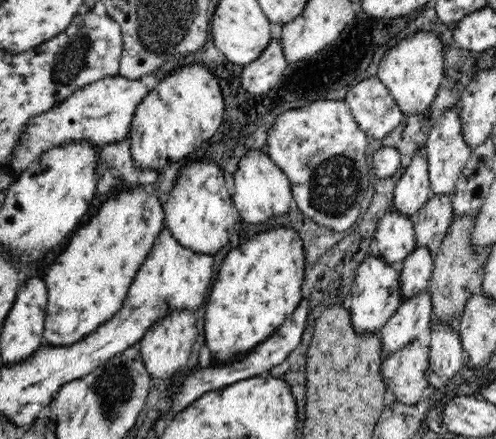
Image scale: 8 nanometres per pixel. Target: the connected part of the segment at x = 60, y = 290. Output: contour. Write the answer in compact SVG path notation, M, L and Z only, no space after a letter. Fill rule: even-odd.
M140 185L112 193L90 224L72 236L66 252L62 252L46 270L44 282L48 286L48 308L44 343L58 348L70 346L118 314L138 268L146 260L162 229L163 205L152 194L152 188L146 192Z

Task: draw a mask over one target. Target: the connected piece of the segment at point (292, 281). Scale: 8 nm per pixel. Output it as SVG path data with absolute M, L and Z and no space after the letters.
M286 227L262 231L226 256L206 302L204 340L210 349L210 366L244 360L248 352L276 332L303 298L304 268L304 244Z

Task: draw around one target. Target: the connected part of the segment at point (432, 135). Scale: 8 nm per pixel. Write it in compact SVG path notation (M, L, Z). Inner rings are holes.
M458 108L446 111L434 122L432 132L428 131L426 139L425 155L429 169L430 190L433 195L450 195L454 192L455 184L459 176L462 175L462 170L471 155L470 147L462 139L462 127L460 127Z

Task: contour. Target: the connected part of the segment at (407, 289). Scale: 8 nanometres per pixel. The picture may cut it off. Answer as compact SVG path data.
M415 248L400 266L400 293L402 302L413 299L428 290L433 275L434 260L426 248Z

